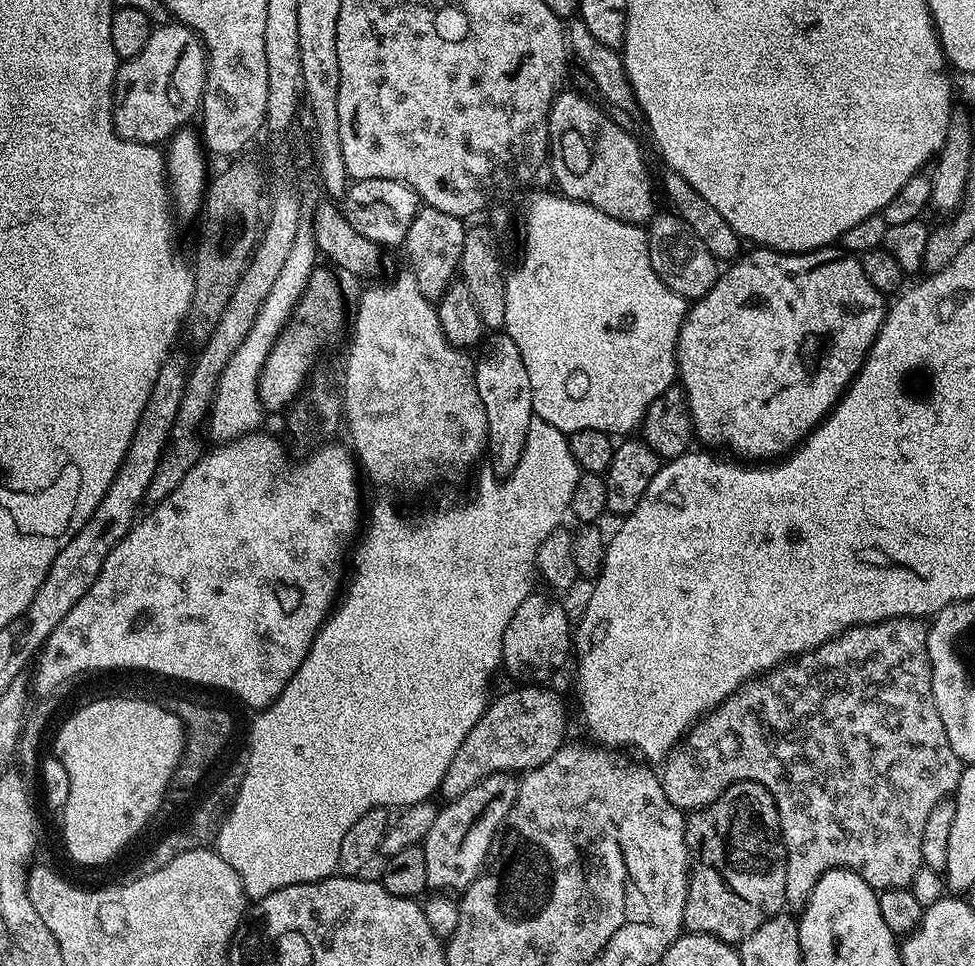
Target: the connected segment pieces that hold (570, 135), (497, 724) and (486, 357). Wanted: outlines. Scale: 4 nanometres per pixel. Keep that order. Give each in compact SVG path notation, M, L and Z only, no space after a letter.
M557 96L550 116L550 168L552 164L552 176L560 183L559 195L567 196L569 200L580 200L583 204L610 214L610 218L618 218L627 224L647 225L647 220L656 208L656 200L648 187L652 182L648 177L648 164L640 160L640 148L632 144L633 137L616 128L614 122L609 119L609 113L604 110L600 112L599 106L584 96Z
M534 686L538 688L516 688L513 692L504 692L500 697L493 699L489 703L488 709L478 718L474 730L466 734L466 742L458 746L458 754L454 754L454 762L450 762L450 770L442 778L438 789L439 795L448 800L456 800L470 786L474 786L479 780L484 780L488 776L493 776L499 772L509 774L523 774L531 772L532 769L542 766L559 750L560 745L565 743L564 736L564 704L560 701L560 696L556 692L551 692L546 686Z
M492 334L483 341L483 348L484 353L480 357L477 355L474 363L478 398L482 398L482 406L486 406L486 456L492 459L491 471L503 478L512 473L514 466L518 466L518 458L522 458L526 434L534 418L530 374L526 374L526 362L522 362L522 353L518 351L518 346L514 346L514 338L506 334Z

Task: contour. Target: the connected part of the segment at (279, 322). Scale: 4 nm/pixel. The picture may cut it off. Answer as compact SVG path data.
M301 222L298 226L298 234L294 238L294 250L290 250L286 258L286 267L282 274L274 281L274 287L266 298L262 310L258 310L258 318L254 318L254 326L250 334L238 346L238 350L226 362L226 370L222 370L220 385L216 391L216 397L212 399L212 410L210 413L210 428L212 424L213 441L223 442L226 440L237 440L247 432L255 432L261 427L266 409L260 398L260 372L264 369L264 363L276 340L280 337L280 331L288 324L297 302L308 285L308 275L318 264L318 251L313 236L313 225Z

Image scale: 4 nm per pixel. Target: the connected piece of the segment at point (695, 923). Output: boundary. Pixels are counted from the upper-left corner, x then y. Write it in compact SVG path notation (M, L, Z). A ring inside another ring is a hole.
M736 780L717 795L713 804L687 813L684 837L690 857L688 893L684 910L684 928L717 936L733 946L754 934L764 920L785 911L786 858L784 842L780 838L780 815L774 798L760 784L752 780Z

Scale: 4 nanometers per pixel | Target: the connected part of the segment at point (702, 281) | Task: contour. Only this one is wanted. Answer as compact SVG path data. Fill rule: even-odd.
M675 214L660 216L656 224L647 225L648 253L650 266L654 266L654 274L666 282L674 290L674 294L683 296L685 301L695 302L700 300L714 286L718 275L718 262L702 246L702 238L690 230L690 226L681 221Z

